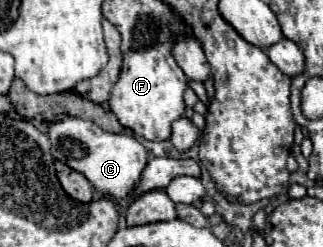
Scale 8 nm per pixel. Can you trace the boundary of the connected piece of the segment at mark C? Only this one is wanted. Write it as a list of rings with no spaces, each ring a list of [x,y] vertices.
[[[68,116],[58,122],[50,122],[48,126],[48,138],[52,144],[52,156],[72,170],[84,174],[90,184],[110,196],[110,198],[126,198],[134,184],[140,178],[140,172],[144,170],[148,162],[148,154],[144,146],[130,134],[110,134],[98,128],[96,124],[90,124],[90,120]]]

